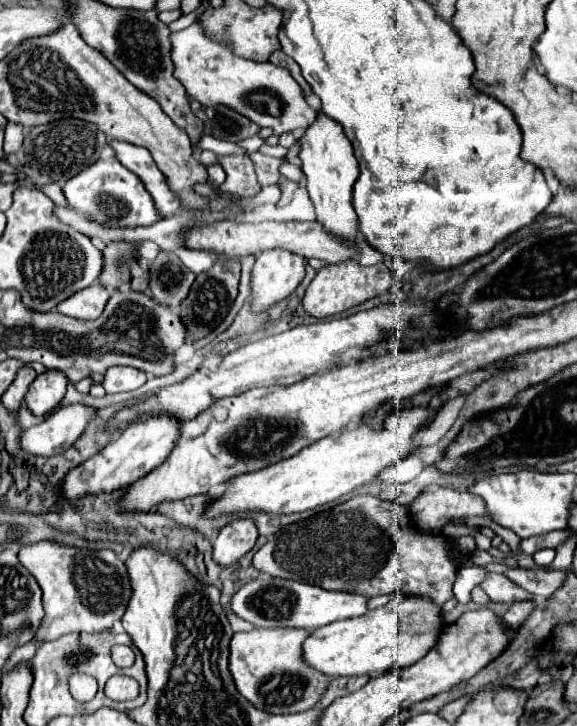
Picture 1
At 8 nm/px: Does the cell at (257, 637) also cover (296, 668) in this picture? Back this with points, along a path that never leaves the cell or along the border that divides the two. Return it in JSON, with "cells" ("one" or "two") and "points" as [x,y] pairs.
{"cells":"one","points":[[278,660]]}

